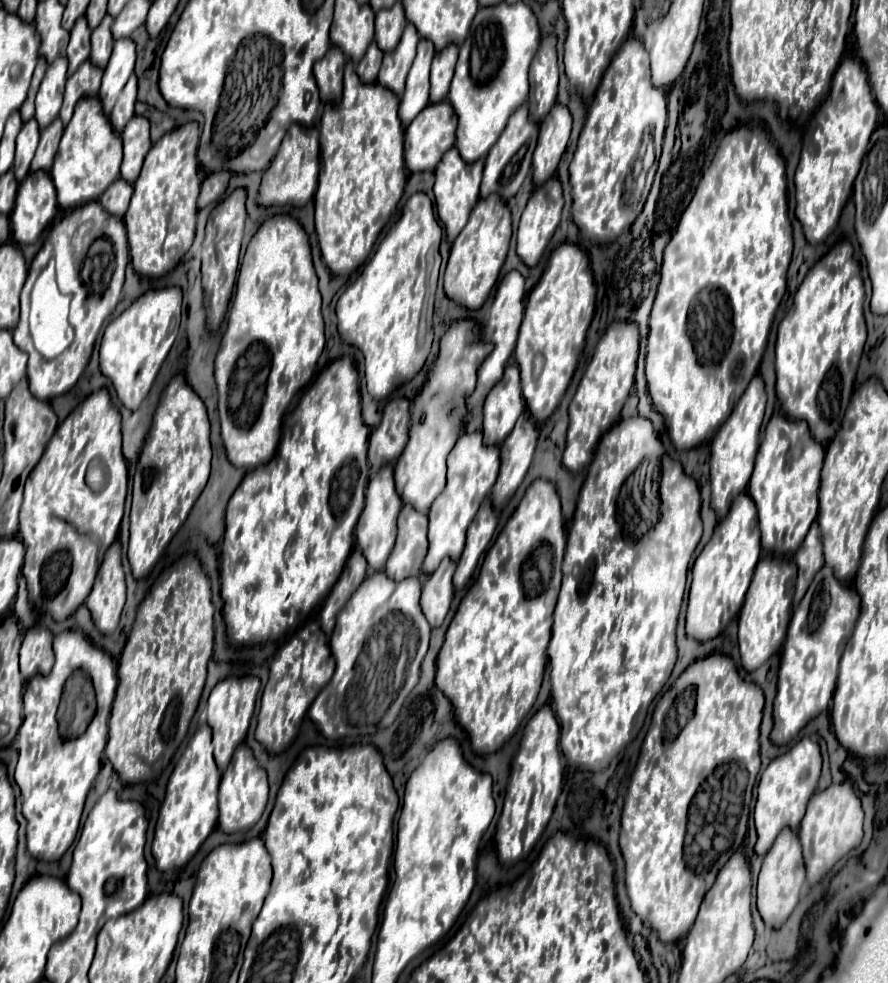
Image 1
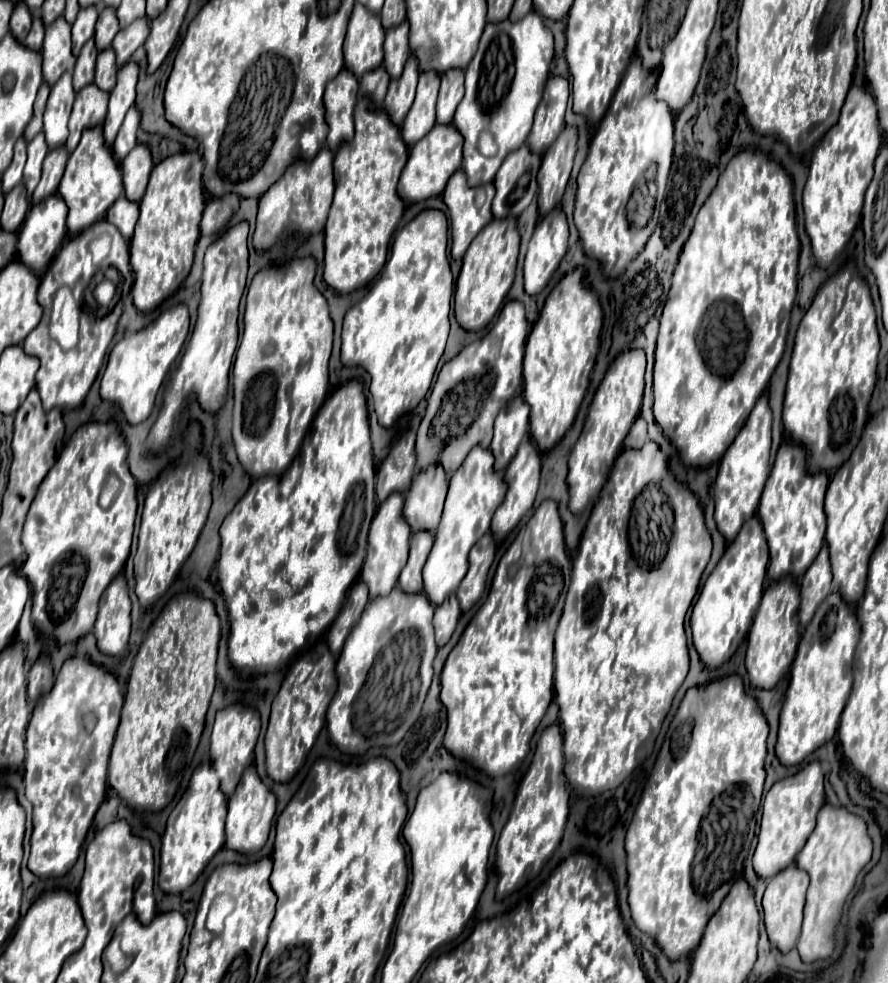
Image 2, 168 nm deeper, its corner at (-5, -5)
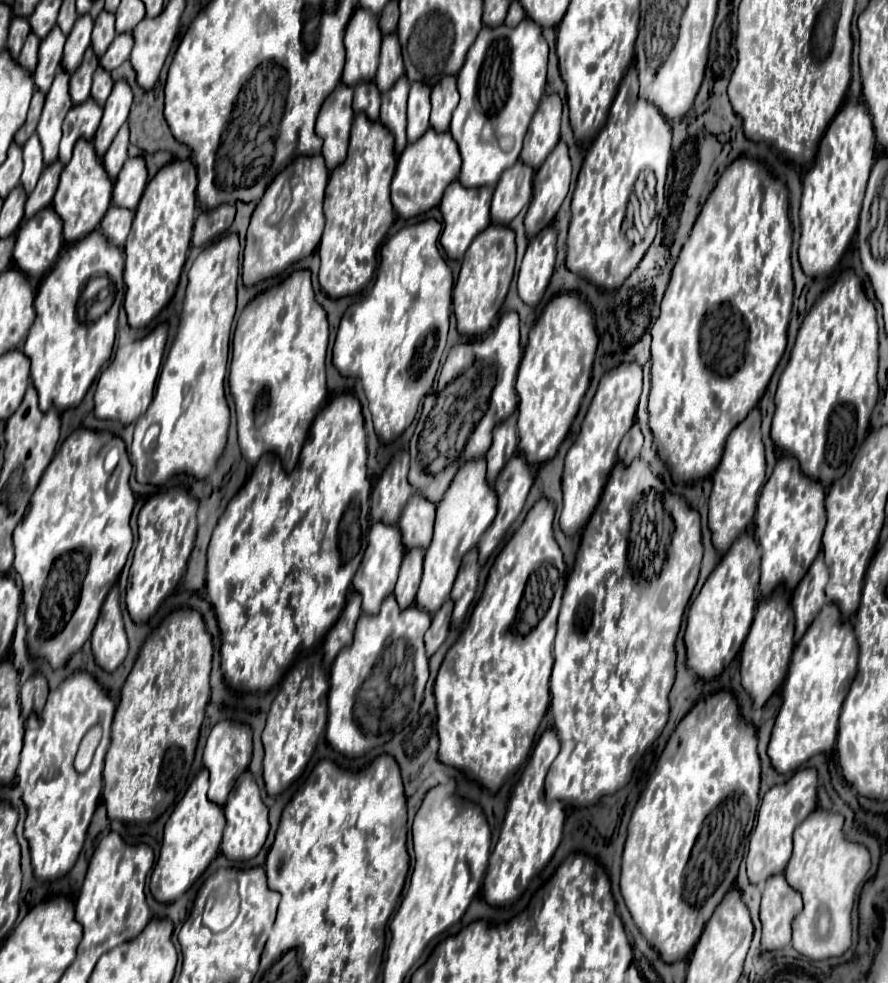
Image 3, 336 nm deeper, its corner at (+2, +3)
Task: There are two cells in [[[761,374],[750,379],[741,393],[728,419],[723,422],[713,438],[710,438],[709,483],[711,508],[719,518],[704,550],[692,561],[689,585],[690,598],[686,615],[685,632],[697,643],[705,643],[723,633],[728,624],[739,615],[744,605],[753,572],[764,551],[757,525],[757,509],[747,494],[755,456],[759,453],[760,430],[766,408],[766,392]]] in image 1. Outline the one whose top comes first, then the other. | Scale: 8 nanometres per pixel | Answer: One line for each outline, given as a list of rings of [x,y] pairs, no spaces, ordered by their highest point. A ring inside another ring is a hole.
[[[757,374],[750,379],[750,383],[741,393],[737,404],[728,419],[723,422],[713,438],[710,438],[711,455],[709,460],[709,483],[711,487],[711,508],[719,519],[724,518],[731,509],[732,502],[738,494],[747,491],[747,486],[751,478],[755,456],[759,453],[760,430],[764,410],[766,408],[766,392],[764,392],[764,381],[761,374]]]
[[[747,492],[738,494],[728,514],[719,519],[703,549],[691,563],[691,584],[688,588],[690,598],[685,614],[686,635],[697,640],[697,643],[705,643],[717,637],[739,615],[754,569],[764,555],[757,525],[756,505]]]

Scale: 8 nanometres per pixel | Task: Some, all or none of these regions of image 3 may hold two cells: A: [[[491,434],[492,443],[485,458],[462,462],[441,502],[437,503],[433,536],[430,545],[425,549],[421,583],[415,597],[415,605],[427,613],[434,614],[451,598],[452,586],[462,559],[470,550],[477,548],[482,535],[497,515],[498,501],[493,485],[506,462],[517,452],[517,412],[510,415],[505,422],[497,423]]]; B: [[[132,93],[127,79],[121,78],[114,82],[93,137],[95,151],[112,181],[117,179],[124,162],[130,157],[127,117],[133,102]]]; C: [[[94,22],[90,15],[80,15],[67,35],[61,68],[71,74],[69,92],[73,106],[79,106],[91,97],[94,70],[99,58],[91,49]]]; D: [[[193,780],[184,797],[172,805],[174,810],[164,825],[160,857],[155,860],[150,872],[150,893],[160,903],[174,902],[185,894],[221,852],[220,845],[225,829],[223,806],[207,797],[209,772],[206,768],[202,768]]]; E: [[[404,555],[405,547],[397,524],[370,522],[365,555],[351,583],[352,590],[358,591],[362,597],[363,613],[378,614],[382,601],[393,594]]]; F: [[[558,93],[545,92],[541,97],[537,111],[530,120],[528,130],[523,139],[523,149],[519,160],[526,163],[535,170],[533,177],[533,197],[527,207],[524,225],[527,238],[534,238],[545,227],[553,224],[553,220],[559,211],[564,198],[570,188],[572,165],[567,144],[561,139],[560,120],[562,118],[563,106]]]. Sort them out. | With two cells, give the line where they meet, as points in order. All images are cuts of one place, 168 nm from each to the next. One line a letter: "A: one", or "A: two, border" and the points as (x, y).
A: two, border (485, 458), (485, 479), (492, 486)
B: two, border (126, 122), (117, 130), (108, 148), (100, 157)
C: two, border (89, 46), (81, 60), (72, 74)
D: one
E: one
F: two, border (560, 139), (548, 154), (536, 170)

